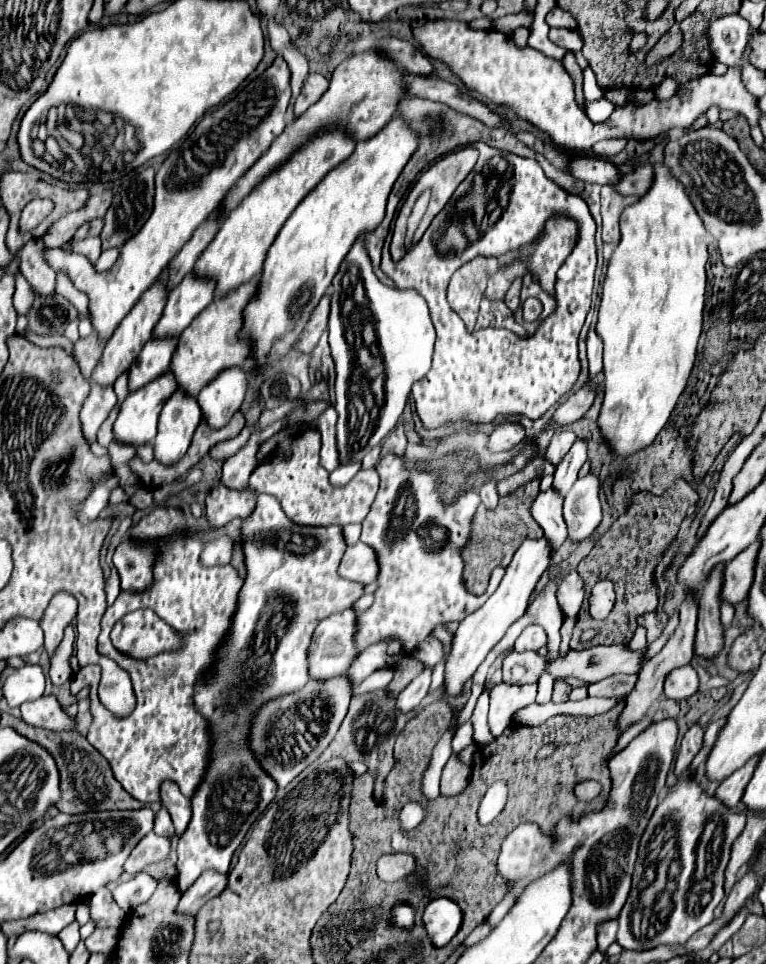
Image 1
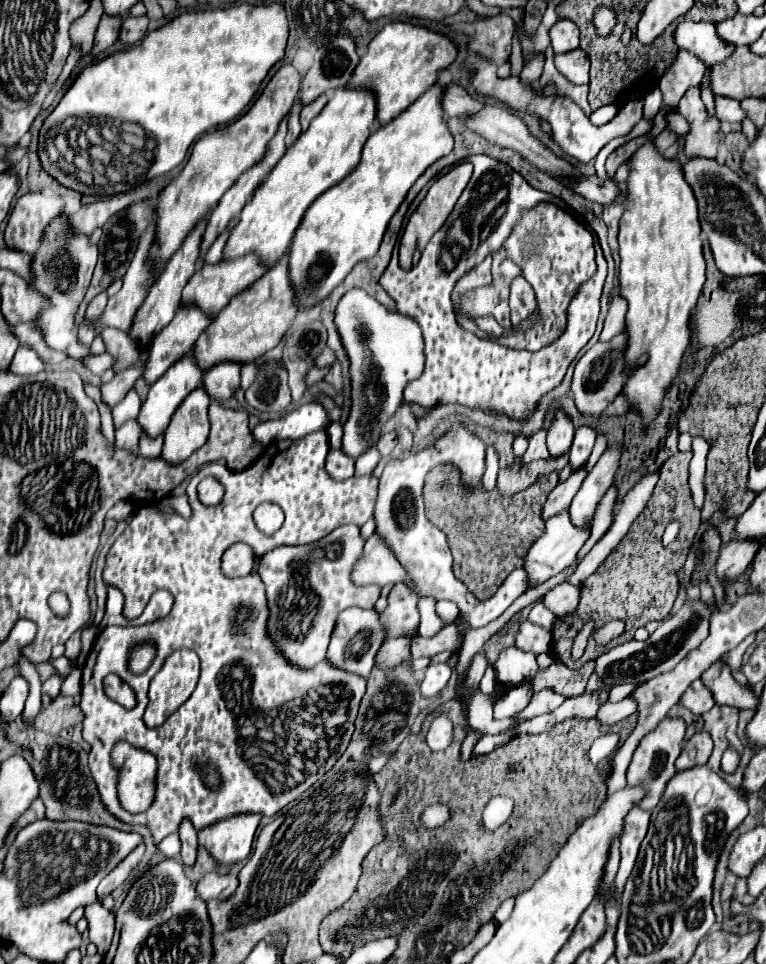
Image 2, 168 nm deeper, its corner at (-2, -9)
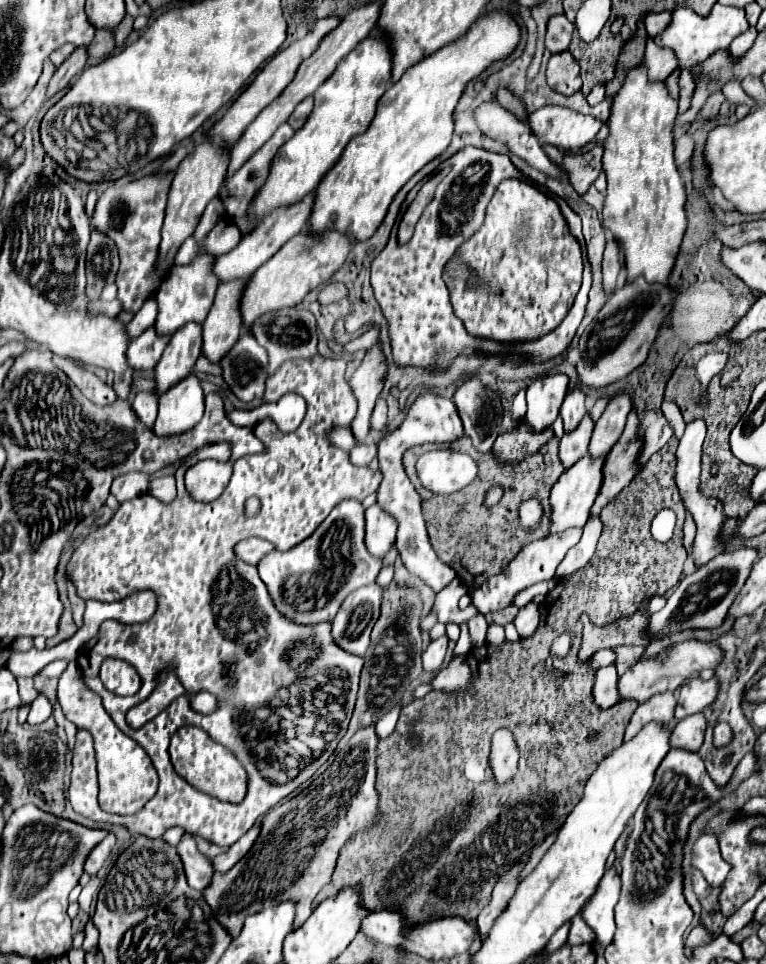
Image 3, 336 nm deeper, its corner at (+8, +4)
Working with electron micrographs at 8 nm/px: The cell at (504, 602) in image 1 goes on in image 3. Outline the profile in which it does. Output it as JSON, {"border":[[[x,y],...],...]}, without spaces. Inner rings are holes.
{"border":[[[584,455],[578,459],[570,469],[566,469],[560,479],[554,483],[550,493],[550,505],[552,505],[552,525],[550,533],[558,533],[570,527],[584,527],[590,509],[594,505],[594,499],[598,497],[598,489],[602,487],[602,465],[606,457],[592,459],[590,455]]]}

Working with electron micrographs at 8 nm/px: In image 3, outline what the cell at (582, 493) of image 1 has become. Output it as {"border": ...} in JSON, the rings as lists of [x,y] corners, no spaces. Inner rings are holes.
{"border":[[[618,393],[610,399],[606,411],[596,421],[596,427],[592,433],[592,441],[588,447],[588,453],[592,457],[602,457],[610,453],[610,449],[622,435],[630,409],[632,409],[632,399],[628,393]]]}

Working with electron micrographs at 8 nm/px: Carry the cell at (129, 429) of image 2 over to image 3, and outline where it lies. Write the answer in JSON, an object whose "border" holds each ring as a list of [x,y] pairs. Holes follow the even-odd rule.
{"border":[[[52,355],[54,365],[64,369],[64,373],[78,385],[78,389],[96,405],[110,405],[116,401],[116,393],[110,385],[106,385],[102,379],[98,379],[90,369],[80,367],[76,361]]]}

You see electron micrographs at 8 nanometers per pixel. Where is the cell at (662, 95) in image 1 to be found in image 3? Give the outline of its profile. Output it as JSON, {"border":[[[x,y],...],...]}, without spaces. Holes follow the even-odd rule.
{"border":[[[716,3],[708,17],[700,17],[688,7],[676,7],[672,11],[670,25],[662,33],[658,33],[654,41],[662,47],[674,49],[682,65],[696,65],[706,61],[706,57],[714,55],[716,51],[726,51],[728,45],[734,41],[734,37],[738,37],[746,29],[748,29],[748,21],[746,21],[744,9],[738,9],[738,7],[724,7]]]}

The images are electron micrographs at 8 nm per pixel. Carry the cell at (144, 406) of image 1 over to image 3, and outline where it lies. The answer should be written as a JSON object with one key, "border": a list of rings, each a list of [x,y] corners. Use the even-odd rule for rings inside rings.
{"border":[[[198,323],[184,325],[178,333],[172,333],[162,359],[154,369],[156,377],[156,393],[164,393],[174,383],[182,381],[186,375],[192,373],[196,359],[202,353],[202,327]]]}

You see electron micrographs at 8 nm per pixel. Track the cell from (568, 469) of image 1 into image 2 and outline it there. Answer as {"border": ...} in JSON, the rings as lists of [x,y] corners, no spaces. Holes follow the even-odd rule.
{"border":[[[582,426],[576,430],[576,436],[574,436],[574,442],[572,442],[572,448],[570,448],[570,466],[572,466],[572,472],[580,470],[588,458],[590,458],[590,452],[594,448],[594,440],[596,440],[596,432],[594,428],[588,428],[588,426]]]}

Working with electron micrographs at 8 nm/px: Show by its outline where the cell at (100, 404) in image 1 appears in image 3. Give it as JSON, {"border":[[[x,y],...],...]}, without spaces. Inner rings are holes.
{"border":[[[154,327],[146,329],[140,337],[136,337],[130,347],[128,347],[128,365],[140,373],[148,373],[156,367],[156,361],[160,359],[164,345],[168,343],[170,337],[158,337],[158,333],[154,333]],[[138,339],[152,339],[148,343],[138,343]]]}

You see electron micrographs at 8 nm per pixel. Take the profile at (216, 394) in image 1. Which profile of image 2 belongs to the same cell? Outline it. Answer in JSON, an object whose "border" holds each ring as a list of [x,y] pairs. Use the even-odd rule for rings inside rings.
{"border":[[[216,364],[212,370],[208,370],[208,374],[204,374],[204,388],[212,400],[226,402],[234,398],[234,392],[240,388],[240,364]]]}

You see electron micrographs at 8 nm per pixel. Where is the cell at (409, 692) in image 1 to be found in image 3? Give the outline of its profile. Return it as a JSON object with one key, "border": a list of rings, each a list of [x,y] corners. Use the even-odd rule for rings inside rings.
{"border":[[[446,635],[434,639],[434,641],[426,647],[426,651],[424,651],[424,655],[422,655],[424,669],[426,669],[426,671],[436,671],[436,669],[440,669],[442,661],[444,661],[444,657],[446,657],[446,649],[448,649],[448,637],[446,637]]]}

